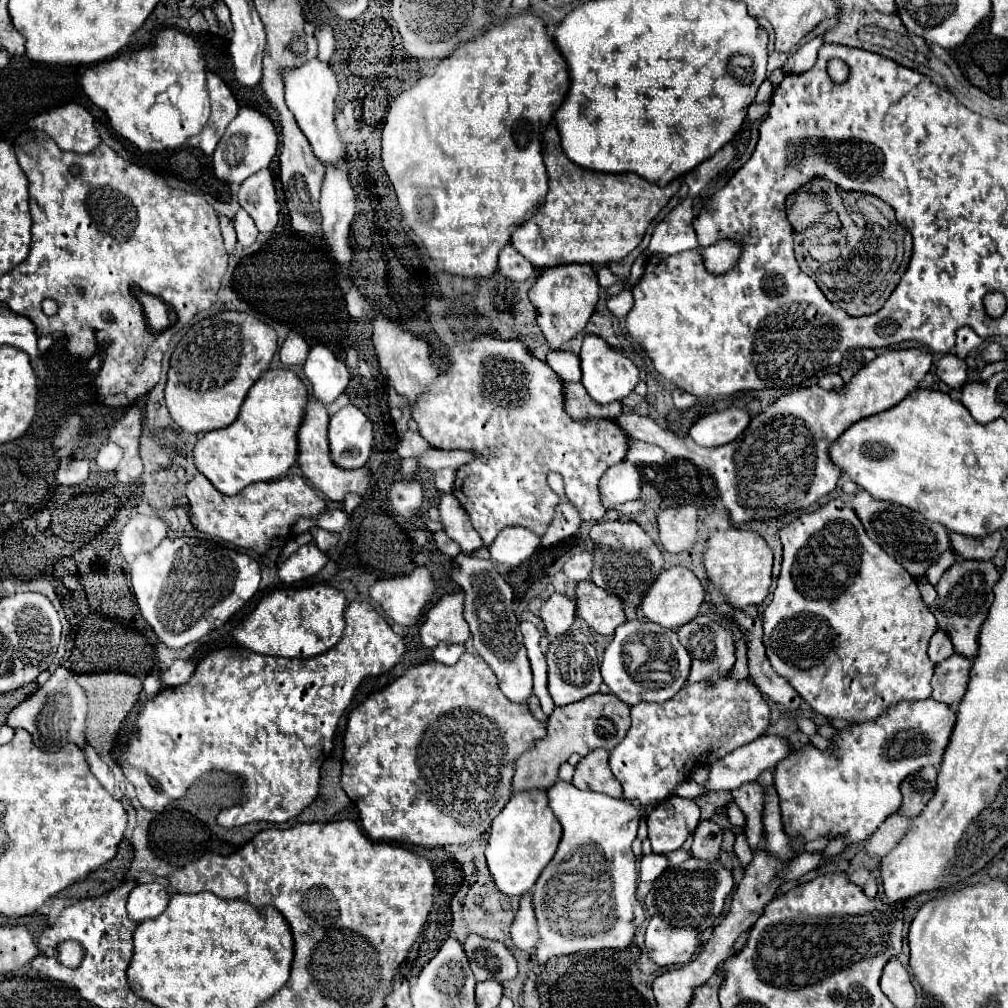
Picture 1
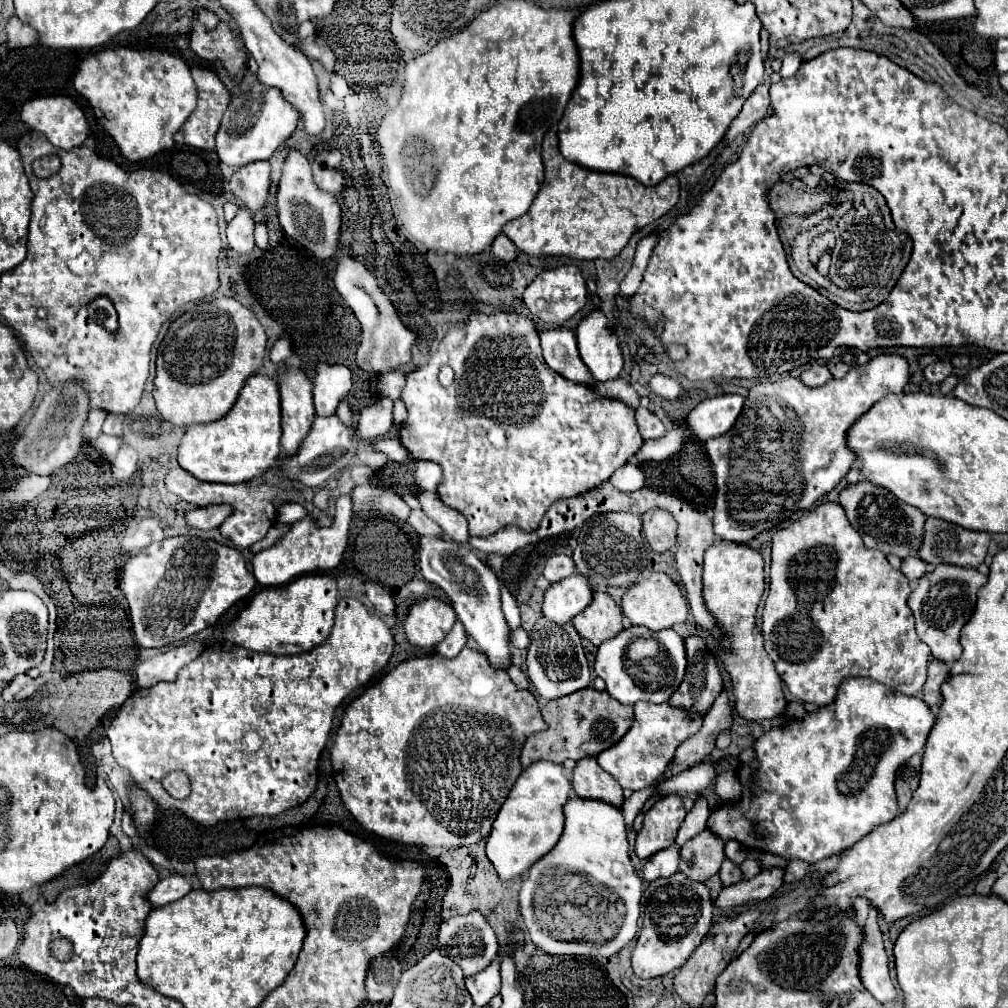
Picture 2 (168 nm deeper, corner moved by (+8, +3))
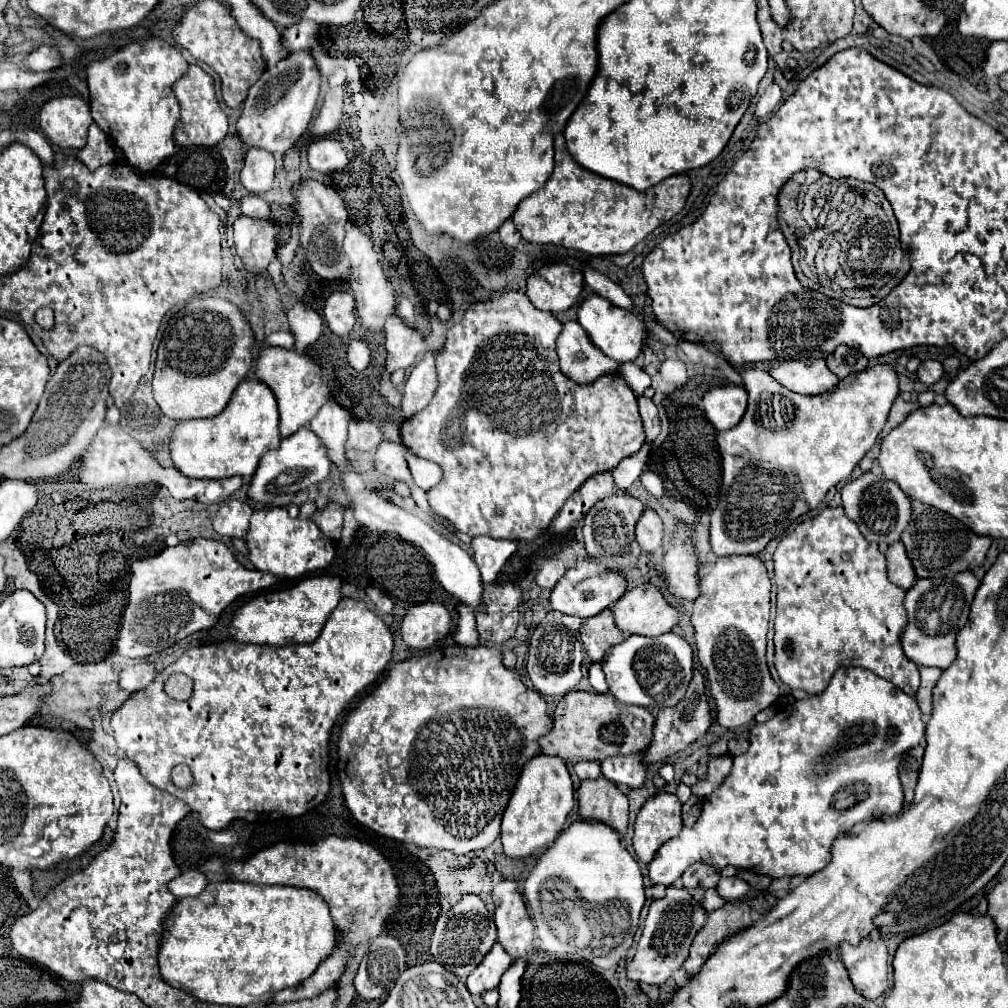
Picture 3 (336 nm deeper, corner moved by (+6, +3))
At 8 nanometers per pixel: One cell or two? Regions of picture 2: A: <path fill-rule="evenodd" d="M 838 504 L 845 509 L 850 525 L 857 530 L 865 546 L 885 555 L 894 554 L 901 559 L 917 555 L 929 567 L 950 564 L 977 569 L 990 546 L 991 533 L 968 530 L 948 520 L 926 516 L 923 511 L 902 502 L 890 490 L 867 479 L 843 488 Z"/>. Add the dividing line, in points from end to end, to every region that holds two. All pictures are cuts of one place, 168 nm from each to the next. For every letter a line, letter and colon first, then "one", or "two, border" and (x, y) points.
A: two, border (926, 516), (924, 518), (920, 546), (916, 550), (916, 554)

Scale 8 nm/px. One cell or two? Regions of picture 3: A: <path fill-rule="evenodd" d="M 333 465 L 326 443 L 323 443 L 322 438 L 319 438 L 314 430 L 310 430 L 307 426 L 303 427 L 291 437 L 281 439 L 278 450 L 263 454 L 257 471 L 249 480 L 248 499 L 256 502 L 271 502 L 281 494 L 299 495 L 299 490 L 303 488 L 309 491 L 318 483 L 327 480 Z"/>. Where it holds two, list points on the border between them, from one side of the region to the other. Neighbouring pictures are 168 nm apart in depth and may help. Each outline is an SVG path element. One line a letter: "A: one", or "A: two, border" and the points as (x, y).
A: one

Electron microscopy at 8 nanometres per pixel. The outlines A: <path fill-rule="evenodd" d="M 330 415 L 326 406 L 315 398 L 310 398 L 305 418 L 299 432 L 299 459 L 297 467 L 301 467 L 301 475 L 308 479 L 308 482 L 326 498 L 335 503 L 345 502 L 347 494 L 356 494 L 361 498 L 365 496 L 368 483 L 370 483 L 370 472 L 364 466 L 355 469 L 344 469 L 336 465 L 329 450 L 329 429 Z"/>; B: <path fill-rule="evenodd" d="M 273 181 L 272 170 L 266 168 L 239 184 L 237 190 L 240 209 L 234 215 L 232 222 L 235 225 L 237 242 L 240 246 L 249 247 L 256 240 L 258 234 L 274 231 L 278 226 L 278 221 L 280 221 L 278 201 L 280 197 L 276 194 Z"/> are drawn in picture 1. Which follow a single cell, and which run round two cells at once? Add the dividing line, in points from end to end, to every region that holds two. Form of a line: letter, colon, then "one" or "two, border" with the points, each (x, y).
A: one
B: two, border (240, 208), (248, 214), (260, 232)

